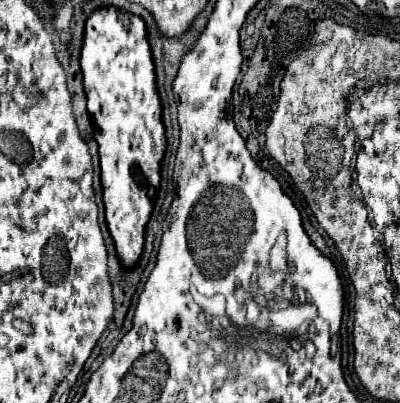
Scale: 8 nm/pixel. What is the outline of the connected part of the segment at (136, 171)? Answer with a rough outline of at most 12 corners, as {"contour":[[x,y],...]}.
{"contour":[[86,21],[80,65],[106,223],[142,255],[166,153],[144,21]]}

